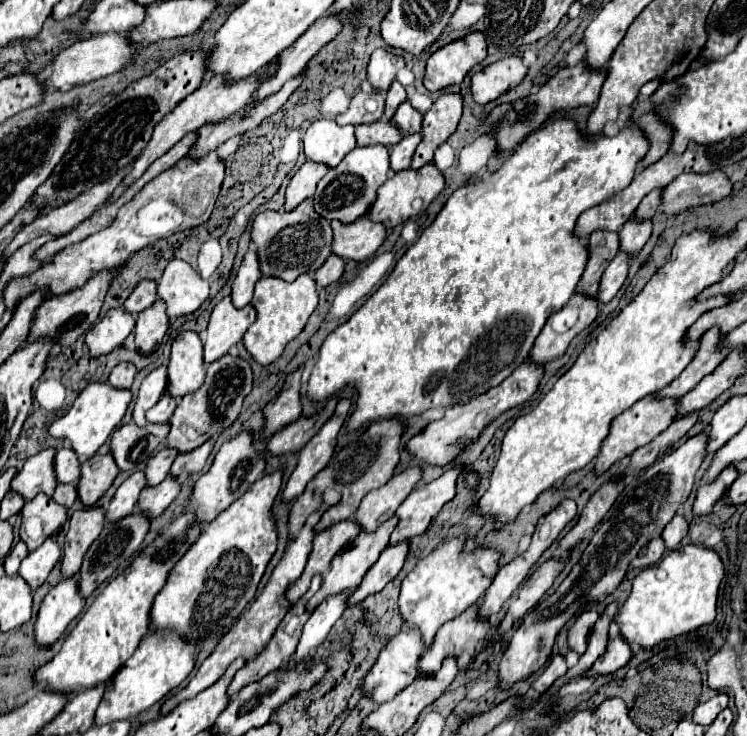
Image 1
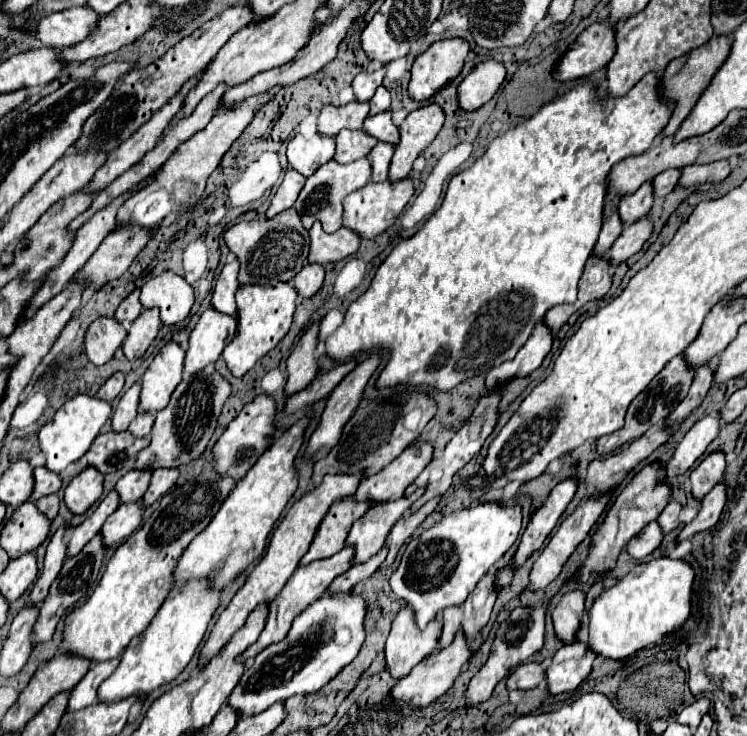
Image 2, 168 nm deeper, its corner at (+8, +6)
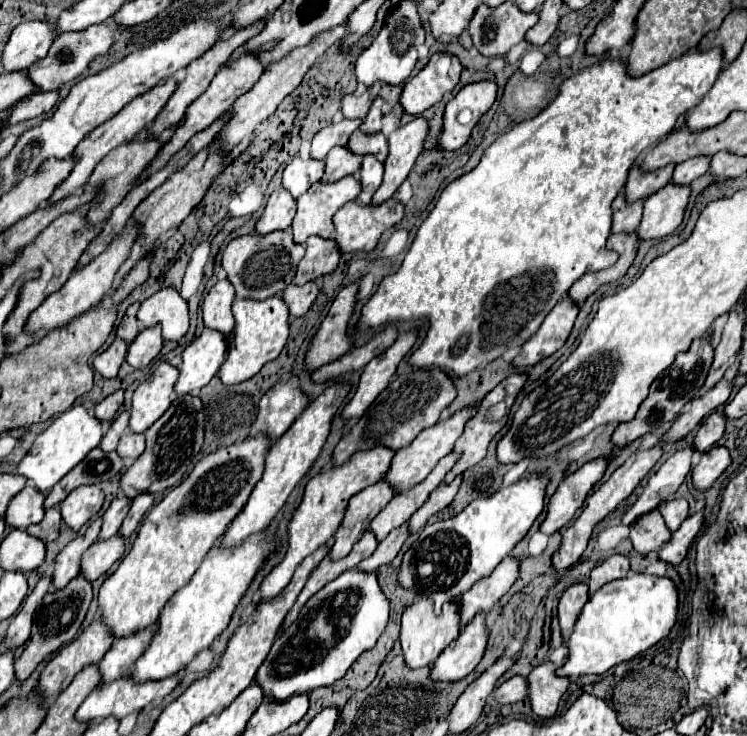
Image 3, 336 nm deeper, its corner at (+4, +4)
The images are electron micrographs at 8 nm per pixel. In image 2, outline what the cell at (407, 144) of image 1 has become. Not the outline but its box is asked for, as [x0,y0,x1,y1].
[367,142,395,182]

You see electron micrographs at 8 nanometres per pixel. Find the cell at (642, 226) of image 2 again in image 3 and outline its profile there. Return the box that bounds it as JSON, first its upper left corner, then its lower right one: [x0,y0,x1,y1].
[637,184,689,240]

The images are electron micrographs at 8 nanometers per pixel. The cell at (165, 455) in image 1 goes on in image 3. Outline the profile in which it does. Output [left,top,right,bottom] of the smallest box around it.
[99,494,133,538]

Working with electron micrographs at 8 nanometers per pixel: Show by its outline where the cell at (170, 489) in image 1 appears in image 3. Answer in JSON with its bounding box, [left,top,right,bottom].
[81,532,127,580]

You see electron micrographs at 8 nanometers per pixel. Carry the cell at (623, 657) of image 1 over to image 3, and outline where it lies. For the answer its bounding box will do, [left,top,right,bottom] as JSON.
[527,662,569,718]

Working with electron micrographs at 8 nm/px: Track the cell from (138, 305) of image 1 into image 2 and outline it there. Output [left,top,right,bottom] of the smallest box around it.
[115,290,143,324]

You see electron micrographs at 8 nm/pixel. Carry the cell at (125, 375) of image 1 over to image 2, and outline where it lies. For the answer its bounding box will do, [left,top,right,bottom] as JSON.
[97,372,123,402]

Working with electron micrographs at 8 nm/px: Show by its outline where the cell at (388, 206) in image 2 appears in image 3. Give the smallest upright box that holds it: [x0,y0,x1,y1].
[333,198,405,252]

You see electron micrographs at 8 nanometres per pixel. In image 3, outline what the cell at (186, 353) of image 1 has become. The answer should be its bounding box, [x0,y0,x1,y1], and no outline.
[131,362,179,432]

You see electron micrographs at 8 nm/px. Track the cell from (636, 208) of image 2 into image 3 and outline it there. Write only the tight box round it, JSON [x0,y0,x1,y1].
[625,164,675,204]

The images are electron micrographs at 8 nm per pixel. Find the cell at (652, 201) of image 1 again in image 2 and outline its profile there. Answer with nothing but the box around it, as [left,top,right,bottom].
[653,168,681,198]

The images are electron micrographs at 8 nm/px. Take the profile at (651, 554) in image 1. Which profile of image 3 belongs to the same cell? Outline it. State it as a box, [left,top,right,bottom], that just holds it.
[629,510,671,554]

